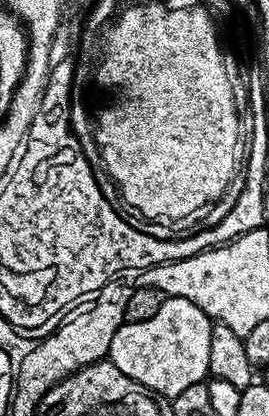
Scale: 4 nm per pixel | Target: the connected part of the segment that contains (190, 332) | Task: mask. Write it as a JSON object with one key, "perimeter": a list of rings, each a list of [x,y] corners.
{"perimeter":[[[165,297],[162,308],[150,316],[150,320],[138,320],[137,322],[124,322],[116,326],[114,336],[110,338],[107,361],[118,368],[130,380],[142,384],[151,394],[155,394],[164,400],[171,400],[178,396],[190,384],[198,384],[209,377],[208,365],[210,364],[210,340],[212,339],[213,321],[208,317],[198,304],[190,304],[185,298]]]}

